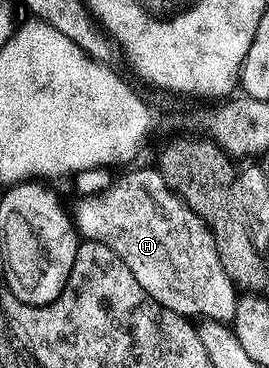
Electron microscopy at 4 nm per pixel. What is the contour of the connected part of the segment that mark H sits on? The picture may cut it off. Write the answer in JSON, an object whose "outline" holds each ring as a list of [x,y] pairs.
{"outline":[[[152,167],[128,171],[99,195],[83,198],[74,210],[74,226],[85,240],[104,243],[114,249],[114,253],[126,261],[130,273],[138,277],[138,285],[142,285],[142,289],[146,289],[146,293],[166,309],[182,317],[201,315],[200,319],[204,321],[231,324],[236,312],[238,287],[227,275],[219,259],[215,237],[204,219],[198,217],[198,213],[194,213],[194,209],[190,209],[190,205],[186,205],[169,187],[167,178],[157,168],[156,171]]]}

